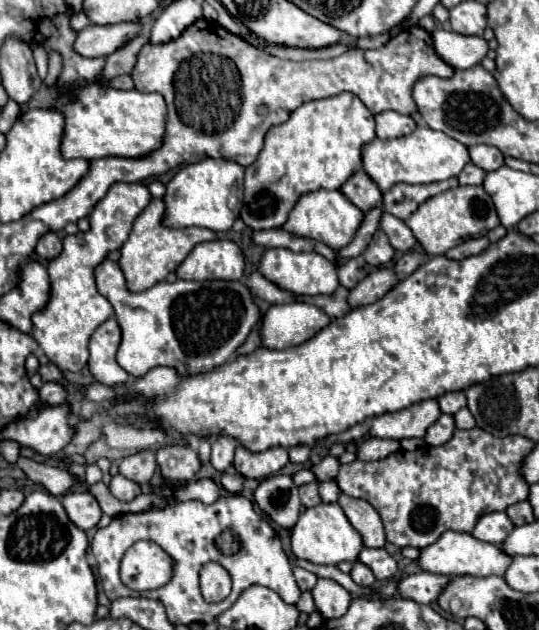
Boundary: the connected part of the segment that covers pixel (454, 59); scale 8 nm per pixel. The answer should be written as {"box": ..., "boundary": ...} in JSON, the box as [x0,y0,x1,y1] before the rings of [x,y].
{"box":[433,29,489,69],"boundary":[[[445,29],[433,31],[433,45],[439,57],[443,57],[443,61],[447,61],[453,69],[469,69],[471,65],[477,65],[489,51],[483,37],[461,35]]]}

